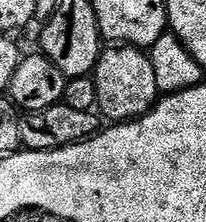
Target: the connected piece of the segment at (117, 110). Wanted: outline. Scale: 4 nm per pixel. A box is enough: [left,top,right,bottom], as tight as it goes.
[91,45,159,122]

